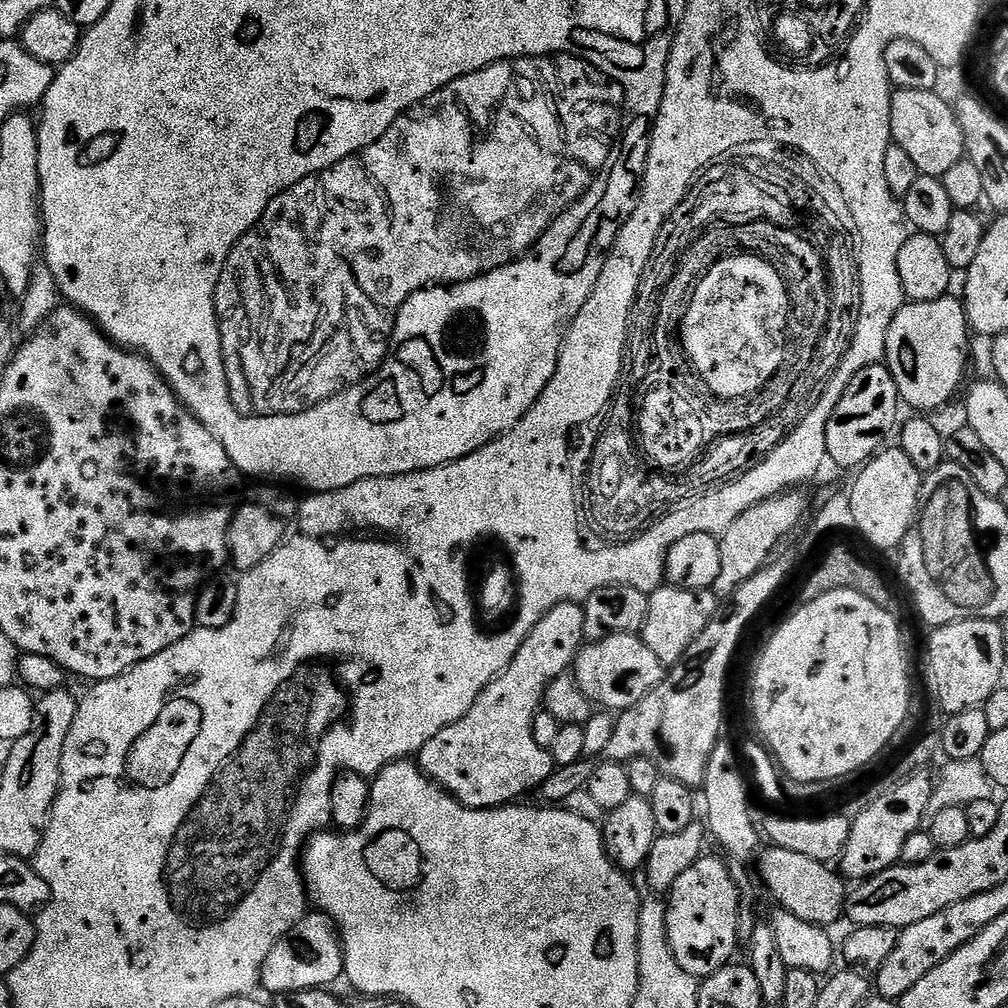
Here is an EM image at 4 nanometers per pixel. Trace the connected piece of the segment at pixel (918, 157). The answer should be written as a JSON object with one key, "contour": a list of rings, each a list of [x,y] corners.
{"contour":[[[896,90],[892,94],[890,106],[890,126],[892,143],[897,144],[906,154],[910,154],[914,166],[918,166],[921,176],[943,178],[950,166],[965,159],[964,135],[956,117],[955,107],[940,97],[939,91]]]}

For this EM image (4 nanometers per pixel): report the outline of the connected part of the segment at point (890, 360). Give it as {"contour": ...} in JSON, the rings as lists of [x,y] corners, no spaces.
{"contour":[[[949,294],[938,298],[934,302],[908,302],[890,322],[890,330],[886,334],[886,367],[898,386],[898,394],[905,405],[908,404],[920,414],[932,414],[935,408],[948,404],[960,379],[964,376],[964,367],[968,364],[968,336],[970,329],[968,319],[964,313],[964,305],[955,295]]]}

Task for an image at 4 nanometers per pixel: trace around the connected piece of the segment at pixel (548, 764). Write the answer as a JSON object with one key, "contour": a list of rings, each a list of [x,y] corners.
{"contour":[[[562,602],[551,608],[544,615],[542,622],[530,630],[526,642],[518,646],[518,654],[506,666],[506,670],[495,676],[482,690],[482,694],[470,706],[470,710],[458,722],[446,726],[424,749],[418,753],[421,772],[425,772],[433,782],[439,784],[445,792],[468,808],[499,808],[519,801],[527,792],[535,793],[541,784],[550,778],[554,770],[552,753],[549,749],[534,742],[534,718],[541,711],[544,702],[544,691],[554,678],[565,675],[575,665],[576,656],[580,653],[584,638],[584,609],[581,605]]]}

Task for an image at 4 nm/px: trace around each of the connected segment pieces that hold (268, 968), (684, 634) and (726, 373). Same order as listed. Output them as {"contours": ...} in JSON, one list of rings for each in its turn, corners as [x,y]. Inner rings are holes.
{"contours":[[[[319,910],[309,911],[307,916],[290,930],[270,950],[260,971],[260,984],[273,997],[289,992],[305,992],[311,988],[327,989],[336,979],[344,976],[344,946],[340,943],[340,933],[329,916]]],[[[662,586],[658,591],[648,596],[648,609],[642,638],[650,651],[665,666],[674,666],[690,650],[694,638],[706,630],[706,626],[716,617],[718,611],[718,597],[715,592],[703,588],[702,590],[686,590]]],[[[726,258],[711,265],[701,275],[699,283],[693,289],[679,337],[686,338],[690,354],[702,368],[702,374],[715,392],[734,396],[756,388],[756,384],[770,376],[774,368],[785,363],[790,317],[788,288],[772,264],[767,265],[759,259]]]]}

